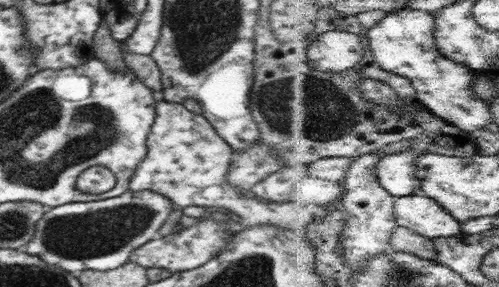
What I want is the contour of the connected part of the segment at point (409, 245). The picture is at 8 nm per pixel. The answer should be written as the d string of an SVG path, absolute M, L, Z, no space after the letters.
M400 226L392 235L392 247L394 252L407 251L424 259L438 259L438 248L435 240L426 237L409 227Z

